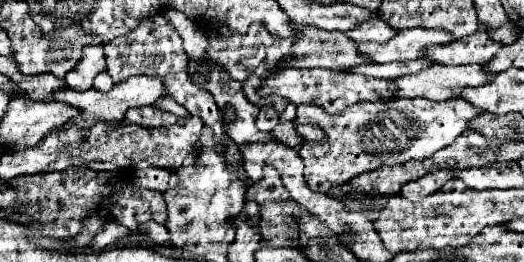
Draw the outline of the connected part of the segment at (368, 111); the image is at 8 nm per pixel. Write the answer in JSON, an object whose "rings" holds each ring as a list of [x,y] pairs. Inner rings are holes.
{"rings":[[[393,99],[387,103],[357,103],[355,107],[349,107],[349,111],[341,111],[335,115],[323,111],[321,107],[299,105],[295,121],[317,125],[325,133],[323,141],[303,143],[299,149],[299,155],[305,163],[305,179],[313,191],[329,191],[333,187],[345,185],[355,175],[369,173],[379,167],[395,167],[395,165],[403,165],[407,161],[423,161],[427,157],[431,157],[435,151],[451,145],[467,129],[467,123],[479,113],[483,113],[483,109],[473,107],[465,99],[449,99],[449,101]]]}

